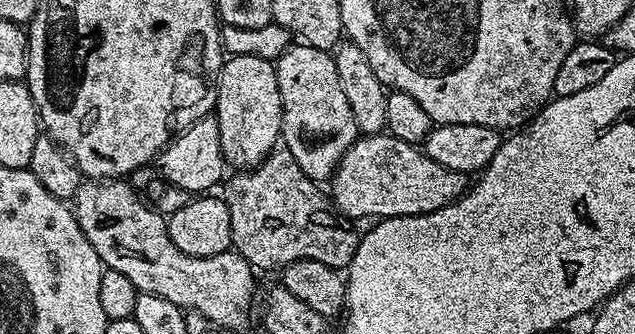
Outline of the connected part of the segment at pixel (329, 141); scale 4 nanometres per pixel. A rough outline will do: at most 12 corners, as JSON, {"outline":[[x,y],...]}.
{"outline":[[326,50],[274,61],[281,142],[323,184],[360,137]]}

